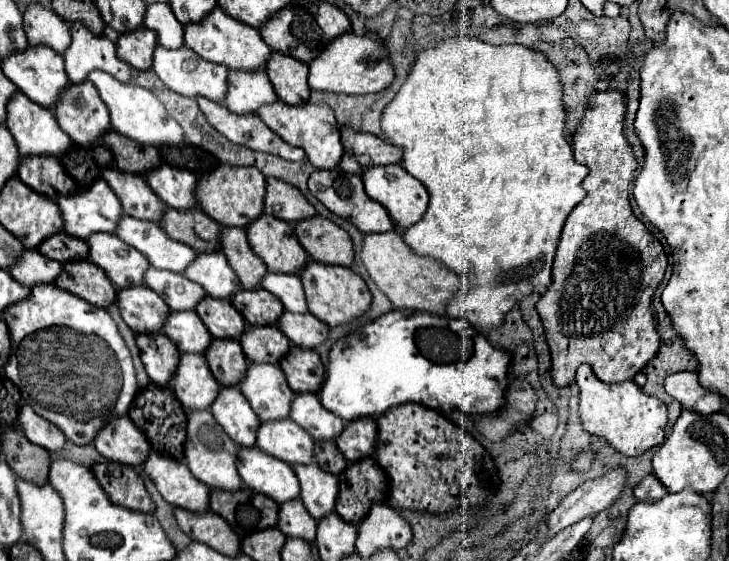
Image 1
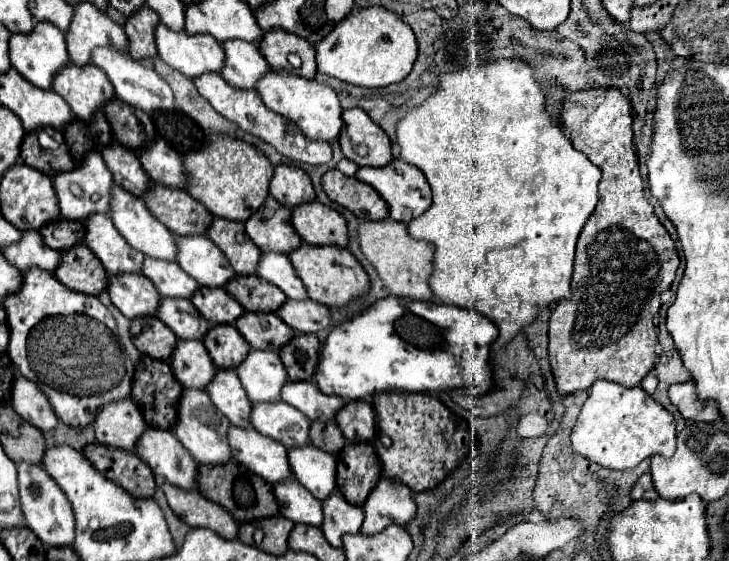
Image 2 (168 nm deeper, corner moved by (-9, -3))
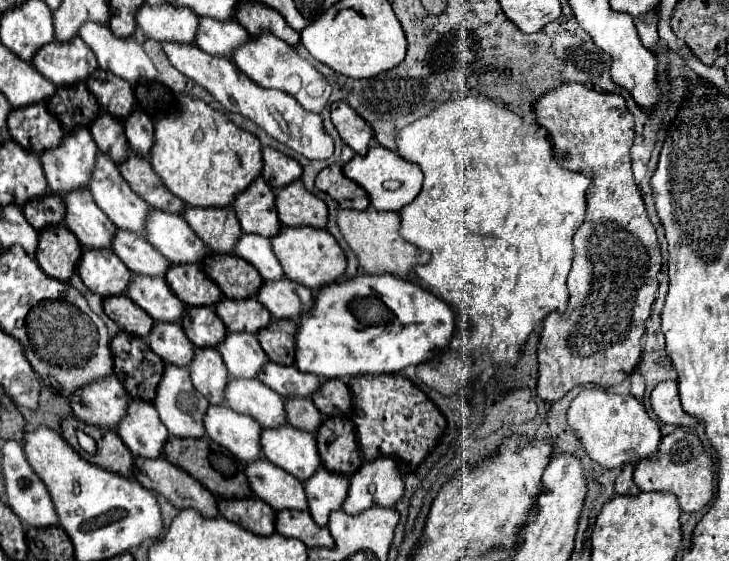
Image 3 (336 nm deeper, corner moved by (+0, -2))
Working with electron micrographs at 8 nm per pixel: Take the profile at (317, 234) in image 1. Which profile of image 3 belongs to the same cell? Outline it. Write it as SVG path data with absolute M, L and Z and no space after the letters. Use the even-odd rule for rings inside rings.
M302 179L284 185L284 189L278 189L276 211L282 225L292 225L292 227L310 225L324 229L328 221L326 203L320 197L306 191Z

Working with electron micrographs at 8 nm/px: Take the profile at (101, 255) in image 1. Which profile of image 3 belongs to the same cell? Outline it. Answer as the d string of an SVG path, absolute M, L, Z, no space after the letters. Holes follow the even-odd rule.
M88 187L66 193L66 217L64 225L78 237L84 247L106 249L116 233L116 225L110 217L94 203Z

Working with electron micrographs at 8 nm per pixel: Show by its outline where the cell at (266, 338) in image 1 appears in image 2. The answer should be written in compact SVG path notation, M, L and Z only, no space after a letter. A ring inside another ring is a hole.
M245 312L243 318L235 322L235 328L255 350L279 352L295 336L295 332L277 314Z

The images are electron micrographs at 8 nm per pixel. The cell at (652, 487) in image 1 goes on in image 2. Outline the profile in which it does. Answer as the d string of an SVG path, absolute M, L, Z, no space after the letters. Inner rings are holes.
M643 474L639 478L639 482L635 482L635 486L631 488L631 498L633 500L641 500L641 498L657 498L659 492L655 490L653 486L653 480L651 480L651 474Z

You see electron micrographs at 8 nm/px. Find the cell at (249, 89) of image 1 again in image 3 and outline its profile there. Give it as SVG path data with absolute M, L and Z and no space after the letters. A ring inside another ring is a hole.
M200 17L196 31L196 45L210 55L232 57L234 47L242 45L246 39L248 31L232 17L226 21Z

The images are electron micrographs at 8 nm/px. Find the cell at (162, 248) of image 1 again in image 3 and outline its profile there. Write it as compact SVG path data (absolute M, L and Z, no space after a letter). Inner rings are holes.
M98 151L98 159L96 159L96 165L94 165L94 171L92 171L92 177L90 177L90 185L88 187L92 191L94 201L100 205L100 209L112 219L112 223L118 229L126 229L126 231L144 235L148 203L130 189L128 181L120 175L118 165L114 165L114 161L110 161L110 157L106 153L102 153L102 151Z

